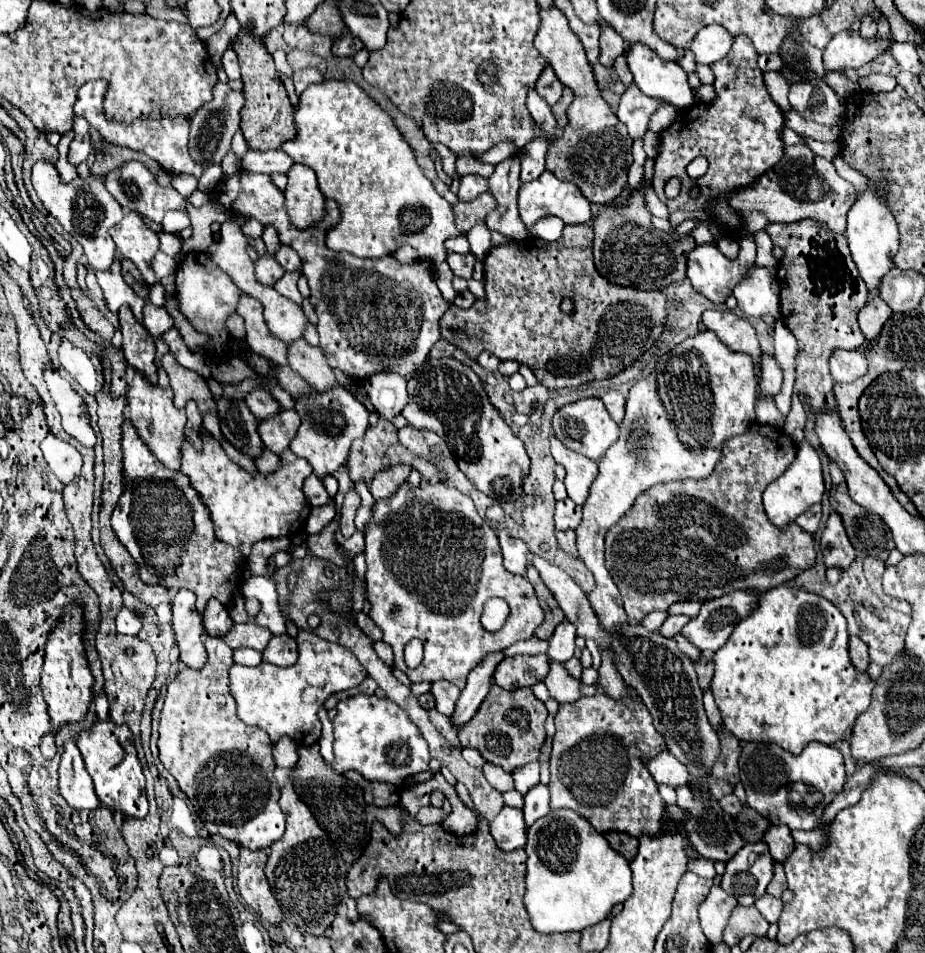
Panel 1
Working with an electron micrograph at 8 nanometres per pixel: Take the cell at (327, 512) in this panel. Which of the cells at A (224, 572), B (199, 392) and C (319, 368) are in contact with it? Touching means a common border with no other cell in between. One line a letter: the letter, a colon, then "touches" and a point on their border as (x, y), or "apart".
A: apart
B: apart
C: apart

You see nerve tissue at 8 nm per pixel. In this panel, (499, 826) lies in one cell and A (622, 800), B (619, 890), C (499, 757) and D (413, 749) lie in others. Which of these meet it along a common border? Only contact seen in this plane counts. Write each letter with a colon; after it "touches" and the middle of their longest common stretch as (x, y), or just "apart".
A: apart
B: touches (526, 837)
C: apart
D: apart

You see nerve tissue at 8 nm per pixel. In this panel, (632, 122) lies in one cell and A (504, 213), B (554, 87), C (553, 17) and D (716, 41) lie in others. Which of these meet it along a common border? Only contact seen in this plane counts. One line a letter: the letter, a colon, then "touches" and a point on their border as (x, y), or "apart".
A: apart
B: apart
C: touches (623, 124)
D: apart

